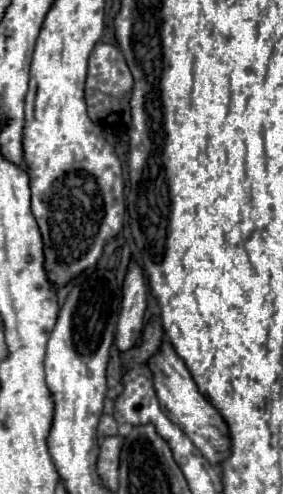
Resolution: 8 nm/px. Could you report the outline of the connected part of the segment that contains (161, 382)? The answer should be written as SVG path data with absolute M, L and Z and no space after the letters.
M163 342L161 352L151 358L149 368L153 372L153 384L157 390L161 410L167 414L167 418L173 424L177 424L191 438L191 442L201 450L201 454L213 466L221 466L221 462L231 456L229 426L223 420L223 416L219 414L219 410L197 390L185 362L175 354L175 350L167 342Z

